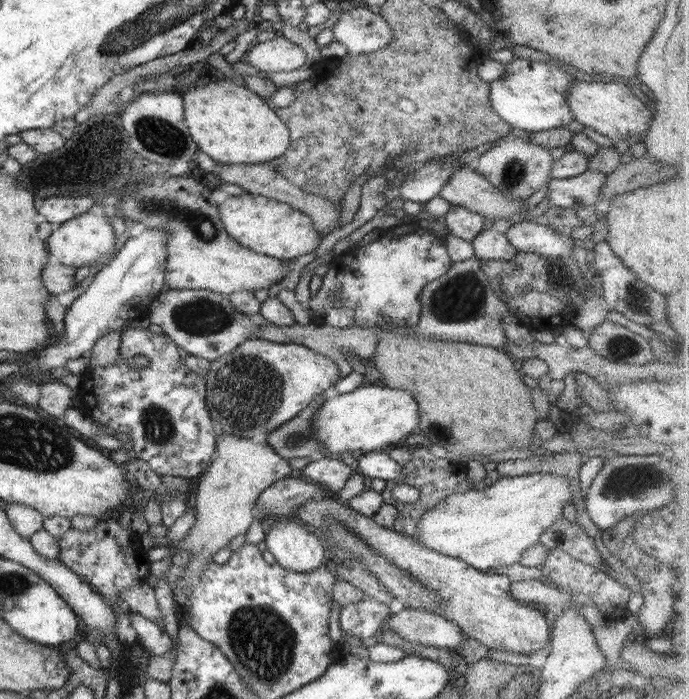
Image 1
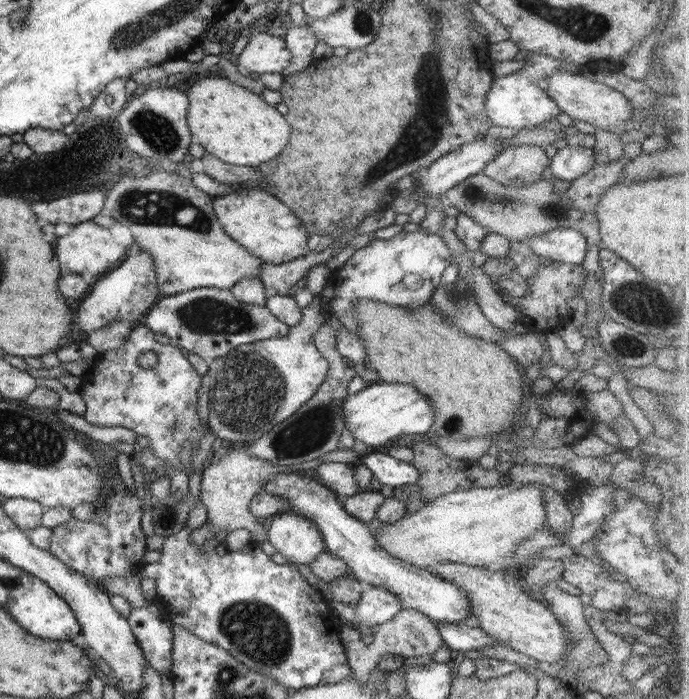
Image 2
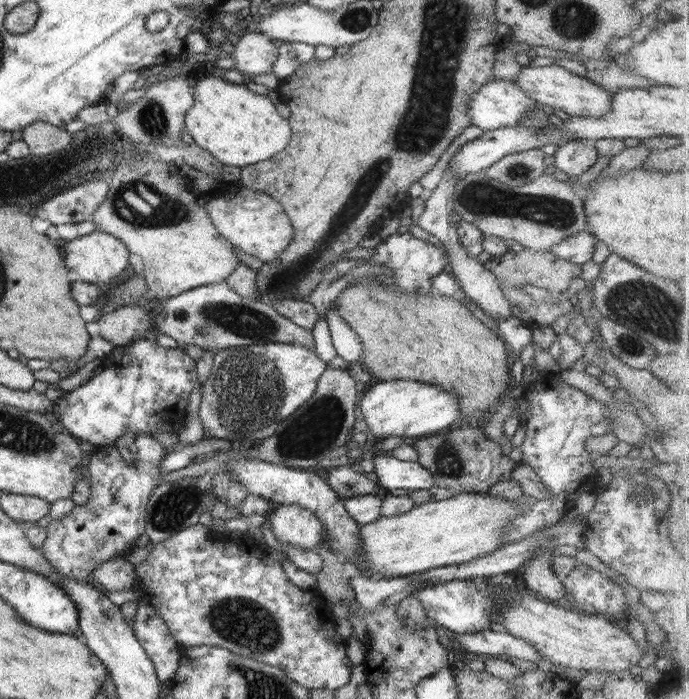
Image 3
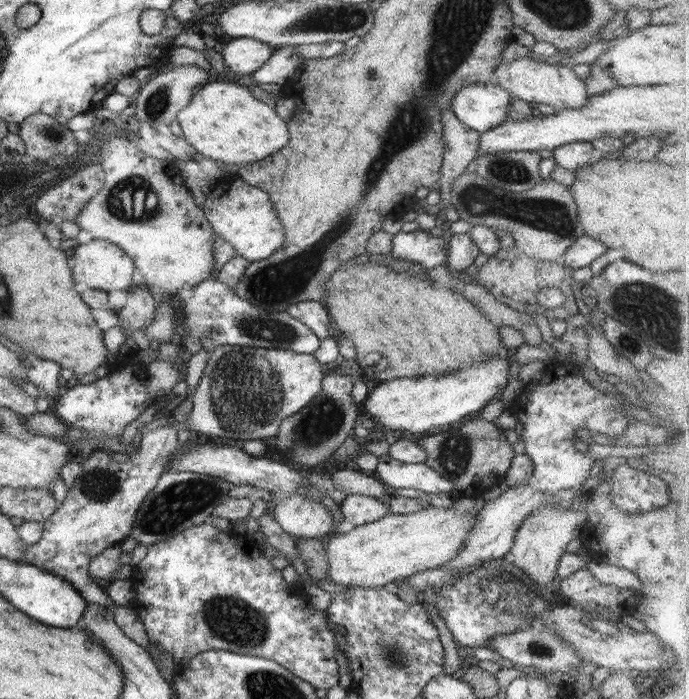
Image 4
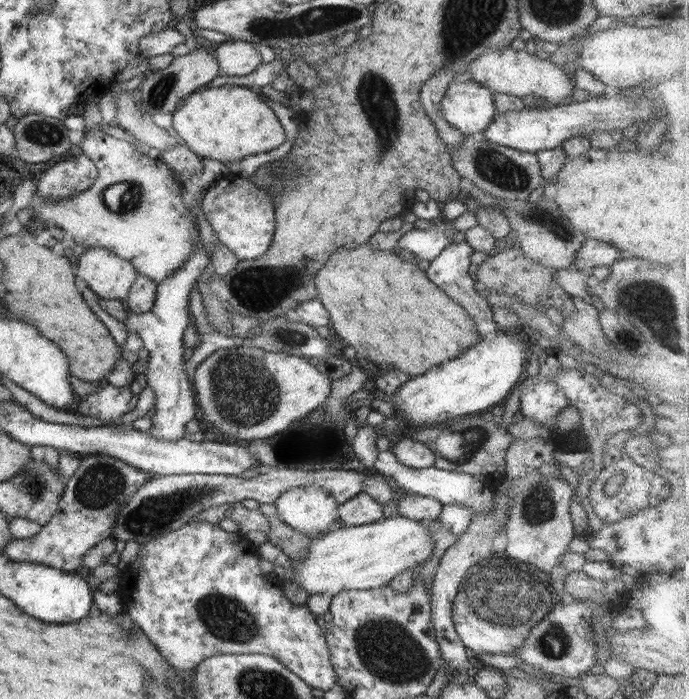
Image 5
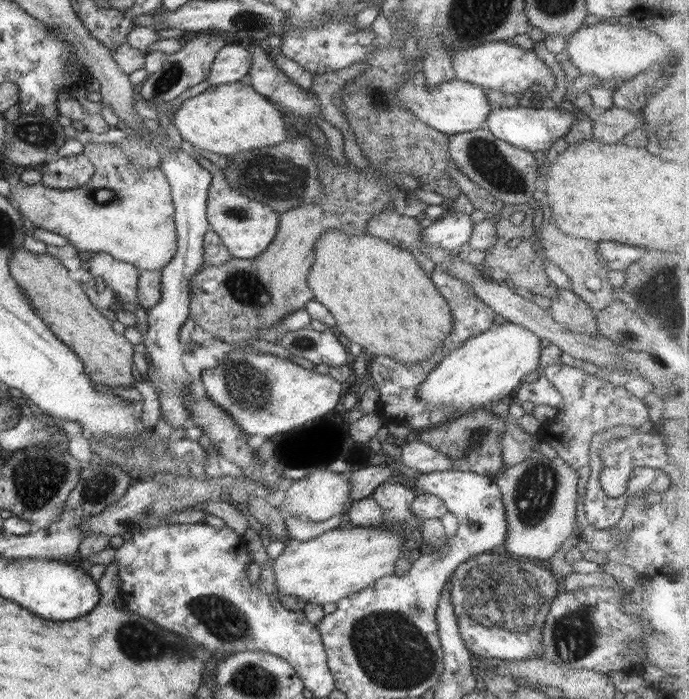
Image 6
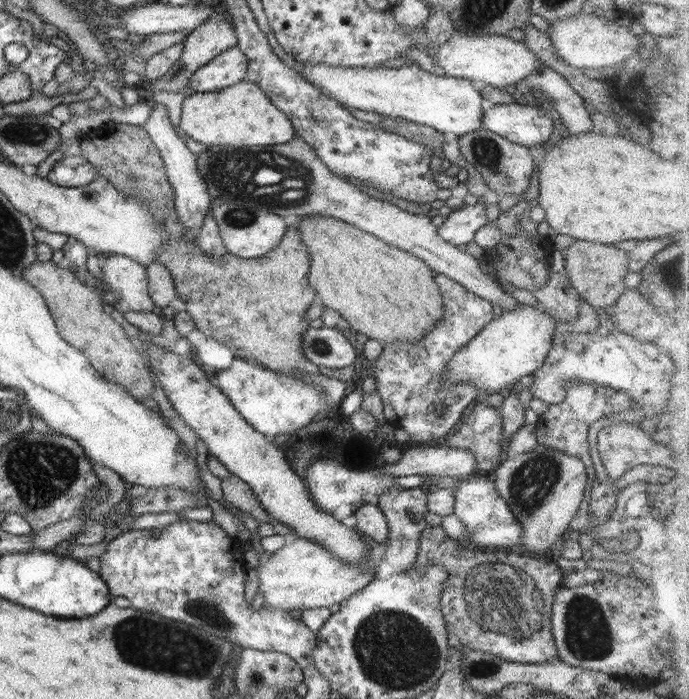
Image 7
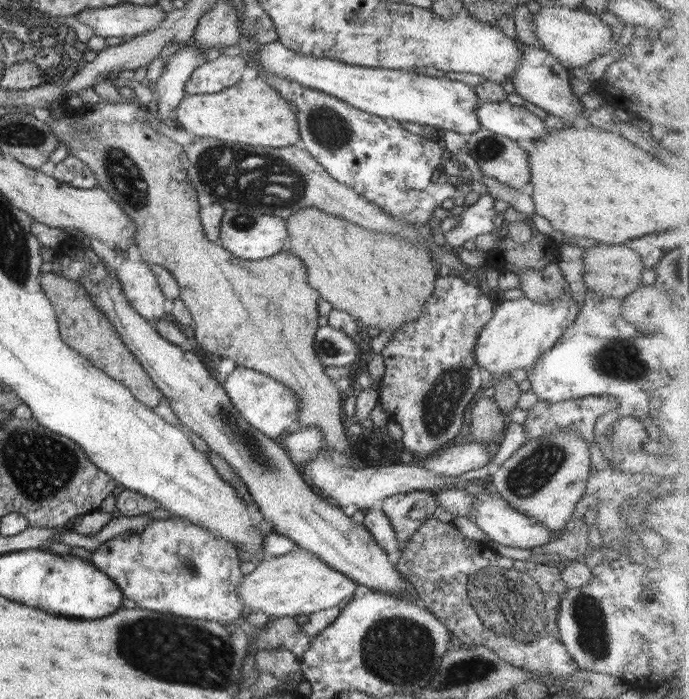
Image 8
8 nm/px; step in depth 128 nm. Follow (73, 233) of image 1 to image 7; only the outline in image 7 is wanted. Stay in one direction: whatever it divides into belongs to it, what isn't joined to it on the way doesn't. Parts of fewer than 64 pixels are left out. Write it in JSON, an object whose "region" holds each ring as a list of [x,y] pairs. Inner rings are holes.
{"region":[[[106,255],[101,276],[107,290],[116,291],[134,312],[157,312],[150,297],[146,267],[121,255]]]}

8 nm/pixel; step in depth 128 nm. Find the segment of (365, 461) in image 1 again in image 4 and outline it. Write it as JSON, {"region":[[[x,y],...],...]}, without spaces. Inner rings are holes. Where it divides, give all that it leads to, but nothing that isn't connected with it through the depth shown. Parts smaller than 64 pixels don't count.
{"region":[[[389,454],[382,455],[373,474],[392,488],[414,488],[428,494],[447,494],[455,497],[454,483],[425,462],[408,464],[396,460]]]}

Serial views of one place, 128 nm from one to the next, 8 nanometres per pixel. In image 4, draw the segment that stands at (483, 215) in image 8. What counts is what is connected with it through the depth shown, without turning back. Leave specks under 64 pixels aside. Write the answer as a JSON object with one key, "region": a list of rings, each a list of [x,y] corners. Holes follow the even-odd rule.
{"region":[[[425,231],[397,232],[392,240],[392,257],[400,257],[406,262],[416,262],[423,269],[430,269],[447,263],[447,245],[443,238],[438,235],[426,234]]]}

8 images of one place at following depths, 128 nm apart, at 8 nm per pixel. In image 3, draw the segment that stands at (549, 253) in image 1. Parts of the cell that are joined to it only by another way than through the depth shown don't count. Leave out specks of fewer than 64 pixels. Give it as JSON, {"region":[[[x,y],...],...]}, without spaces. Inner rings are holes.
{"region":[[[587,229],[578,235],[562,240],[550,252],[553,252],[559,259],[567,260],[581,266],[592,259],[597,241],[598,239]]]}

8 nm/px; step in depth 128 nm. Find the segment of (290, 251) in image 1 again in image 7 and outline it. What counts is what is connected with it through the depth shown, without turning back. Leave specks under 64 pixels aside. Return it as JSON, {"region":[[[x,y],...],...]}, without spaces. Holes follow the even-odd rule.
{"region":[[[214,198],[209,210],[218,223],[219,234],[227,253],[242,259],[256,259],[268,255],[281,244],[289,230],[284,217],[247,201],[222,202],[220,198]]]}

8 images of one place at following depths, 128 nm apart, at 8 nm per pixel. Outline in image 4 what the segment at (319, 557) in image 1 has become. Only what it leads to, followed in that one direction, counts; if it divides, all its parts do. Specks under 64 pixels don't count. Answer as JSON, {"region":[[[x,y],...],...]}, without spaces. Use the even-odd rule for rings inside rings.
{"region":[[[300,493],[284,498],[272,514],[284,532],[294,538],[324,538],[334,527],[330,508]]]}

